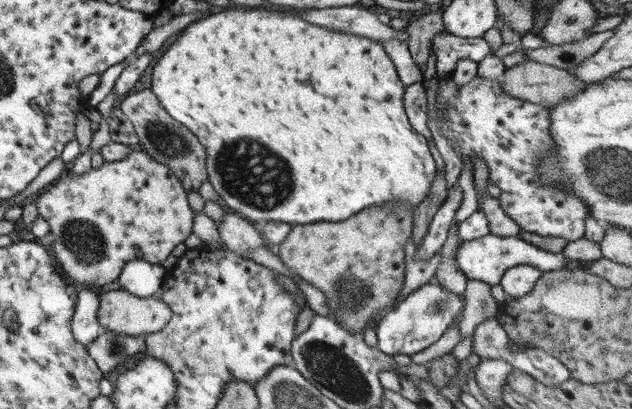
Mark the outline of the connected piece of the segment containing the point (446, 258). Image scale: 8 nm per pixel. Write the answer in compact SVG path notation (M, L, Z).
M453 219L449 227L447 241L442 246L441 262L436 270L435 278L442 288L457 296L464 296L468 279L455 264L455 254L460 243L459 227Z

